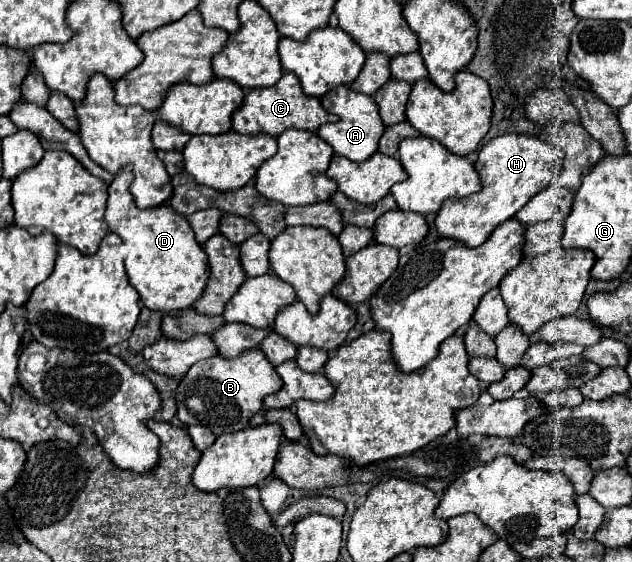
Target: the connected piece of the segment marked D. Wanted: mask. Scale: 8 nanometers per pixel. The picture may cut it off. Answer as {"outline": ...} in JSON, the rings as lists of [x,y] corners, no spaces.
{"outline":[[[124,167],[108,187],[110,197],[106,207],[106,223],[110,231],[120,235],[120,239],[128,247],[128,281],[138,291],[144,307],[160,311],[164,315],[176,315],[184,309],[190,309],[204,293],[206,281],[210,277],[208,257],[204,249],[196,243],[194,231],[190,229],[186,217],[178,215],[168,205],[160,205],[154,209],[138,209],[130,193],[130,183],[132,169]]]}

